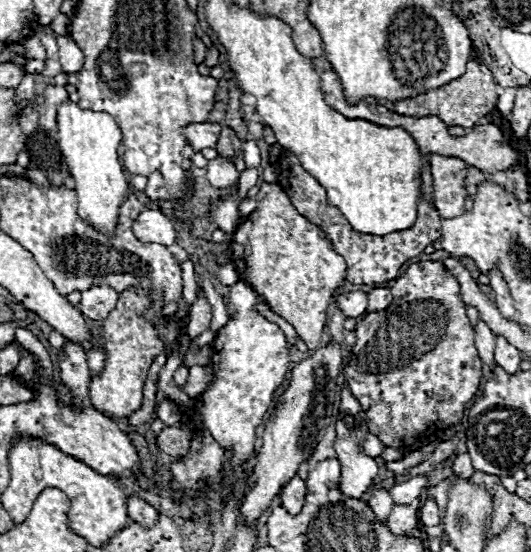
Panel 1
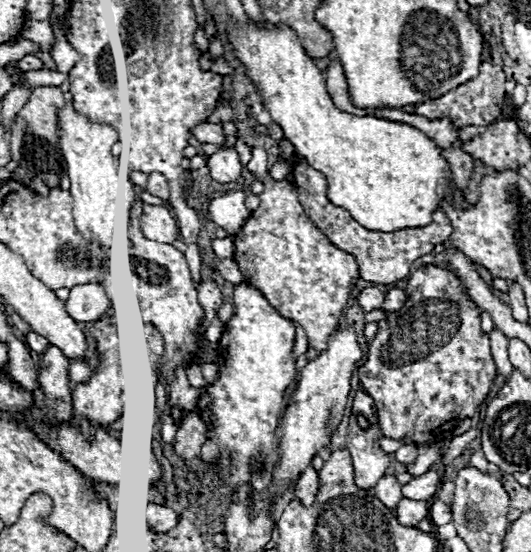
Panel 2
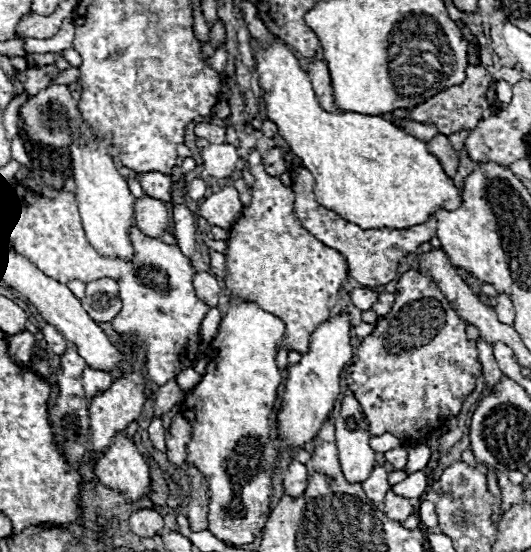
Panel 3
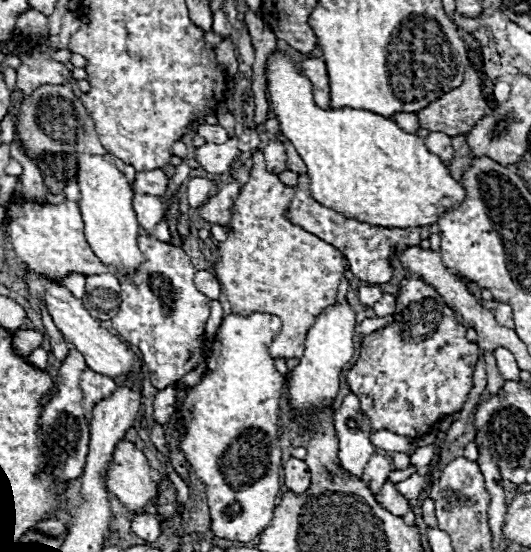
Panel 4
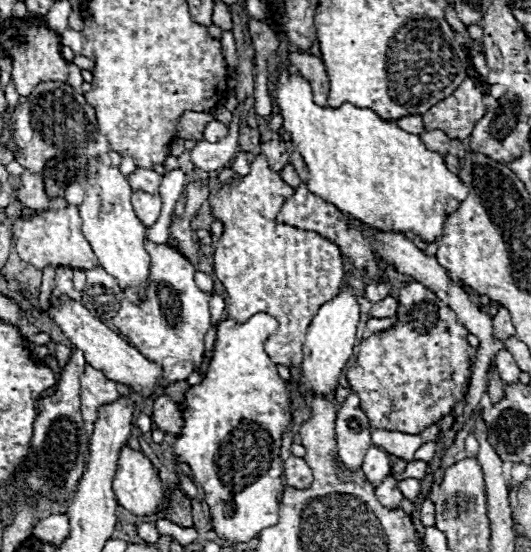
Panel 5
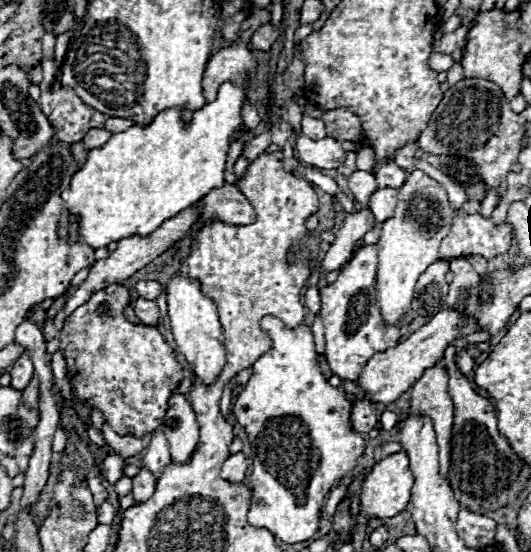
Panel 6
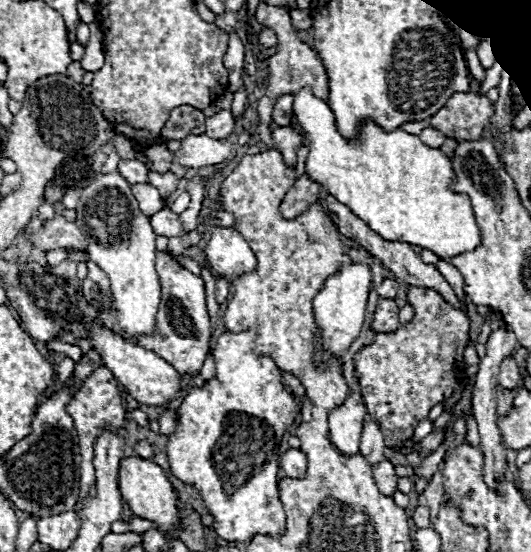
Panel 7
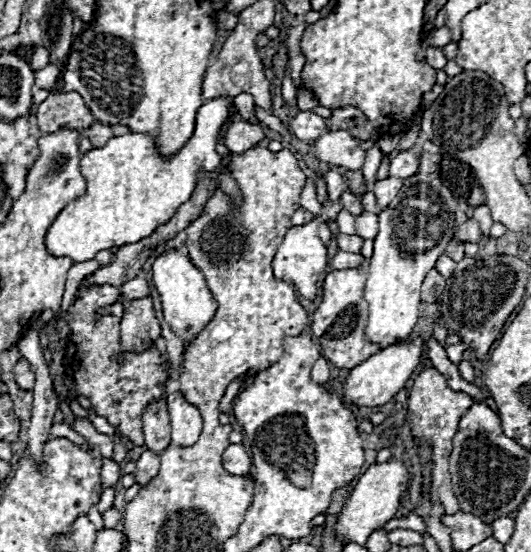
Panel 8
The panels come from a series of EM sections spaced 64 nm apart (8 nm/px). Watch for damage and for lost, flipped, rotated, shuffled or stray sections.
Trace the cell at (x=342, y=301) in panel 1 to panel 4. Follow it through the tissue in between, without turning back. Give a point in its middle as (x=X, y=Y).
(x=368, y=295)

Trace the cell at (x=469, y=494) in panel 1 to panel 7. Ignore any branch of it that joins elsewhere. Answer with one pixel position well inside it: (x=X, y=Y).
(x=466, y=547)

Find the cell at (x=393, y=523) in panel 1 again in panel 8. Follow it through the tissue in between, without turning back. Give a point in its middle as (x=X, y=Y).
(x=147, y=466)

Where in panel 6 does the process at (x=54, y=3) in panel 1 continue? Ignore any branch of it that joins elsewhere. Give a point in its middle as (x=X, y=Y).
(x=494, y=0)

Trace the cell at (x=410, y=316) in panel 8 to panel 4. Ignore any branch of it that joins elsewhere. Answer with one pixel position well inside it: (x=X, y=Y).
(x=106, y=197)

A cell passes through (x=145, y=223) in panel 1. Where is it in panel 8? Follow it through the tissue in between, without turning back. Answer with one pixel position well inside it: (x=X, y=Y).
(x=384, y=191)

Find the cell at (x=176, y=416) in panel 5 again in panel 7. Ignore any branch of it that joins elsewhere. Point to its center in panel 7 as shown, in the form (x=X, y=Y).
(x=168, y=422)

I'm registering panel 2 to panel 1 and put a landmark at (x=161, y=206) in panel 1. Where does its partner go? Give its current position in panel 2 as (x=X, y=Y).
(x=165, y=206)

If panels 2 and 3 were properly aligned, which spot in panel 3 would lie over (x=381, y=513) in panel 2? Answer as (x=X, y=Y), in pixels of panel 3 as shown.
(x=370, y=514)

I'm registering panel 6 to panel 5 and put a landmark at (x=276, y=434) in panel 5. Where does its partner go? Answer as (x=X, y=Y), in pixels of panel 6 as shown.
(x=254, y=434)

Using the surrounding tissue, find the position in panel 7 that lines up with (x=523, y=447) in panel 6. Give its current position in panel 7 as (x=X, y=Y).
(x=7, y=447)

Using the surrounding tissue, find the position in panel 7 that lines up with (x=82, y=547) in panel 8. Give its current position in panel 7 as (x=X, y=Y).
(x=448, y=547)

